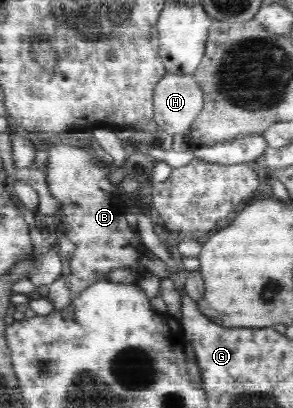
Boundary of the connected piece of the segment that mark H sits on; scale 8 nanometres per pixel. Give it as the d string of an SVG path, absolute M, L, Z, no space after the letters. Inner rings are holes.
M166 72L153 93L153 120L158 130L172 136L188 134L205 103L194 75Z

